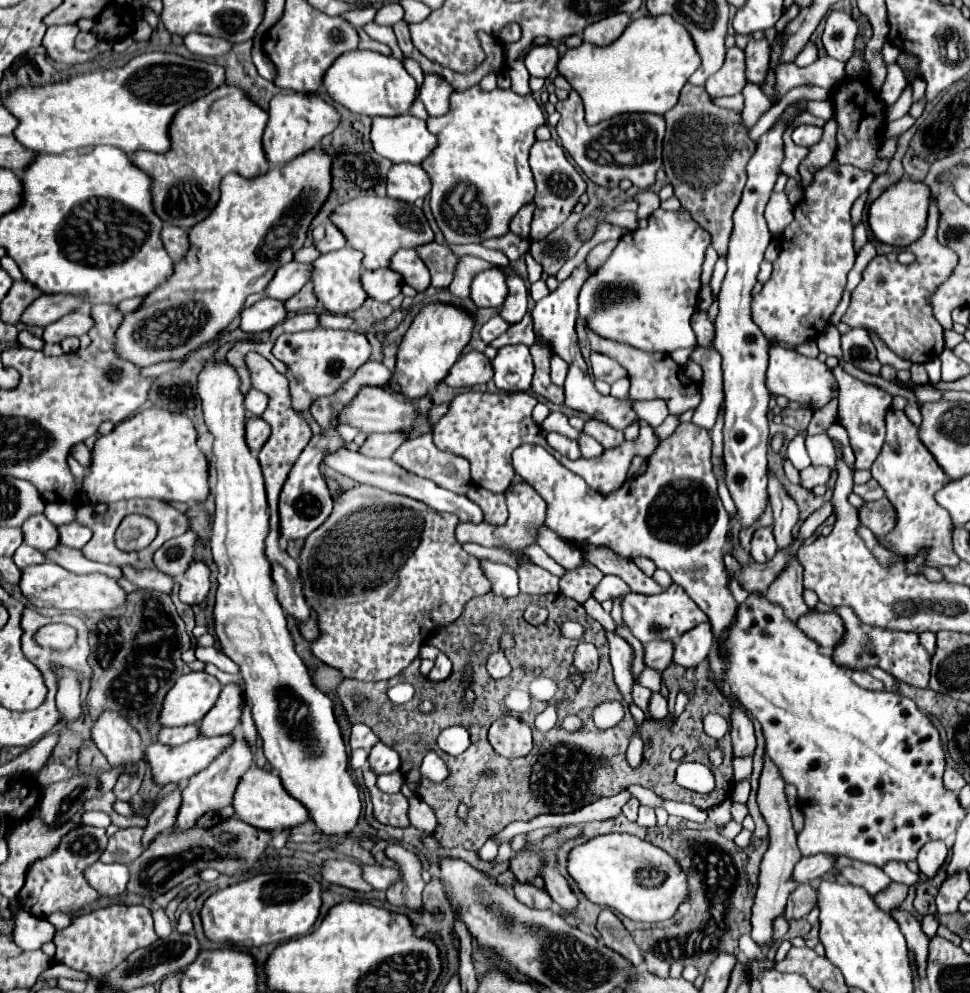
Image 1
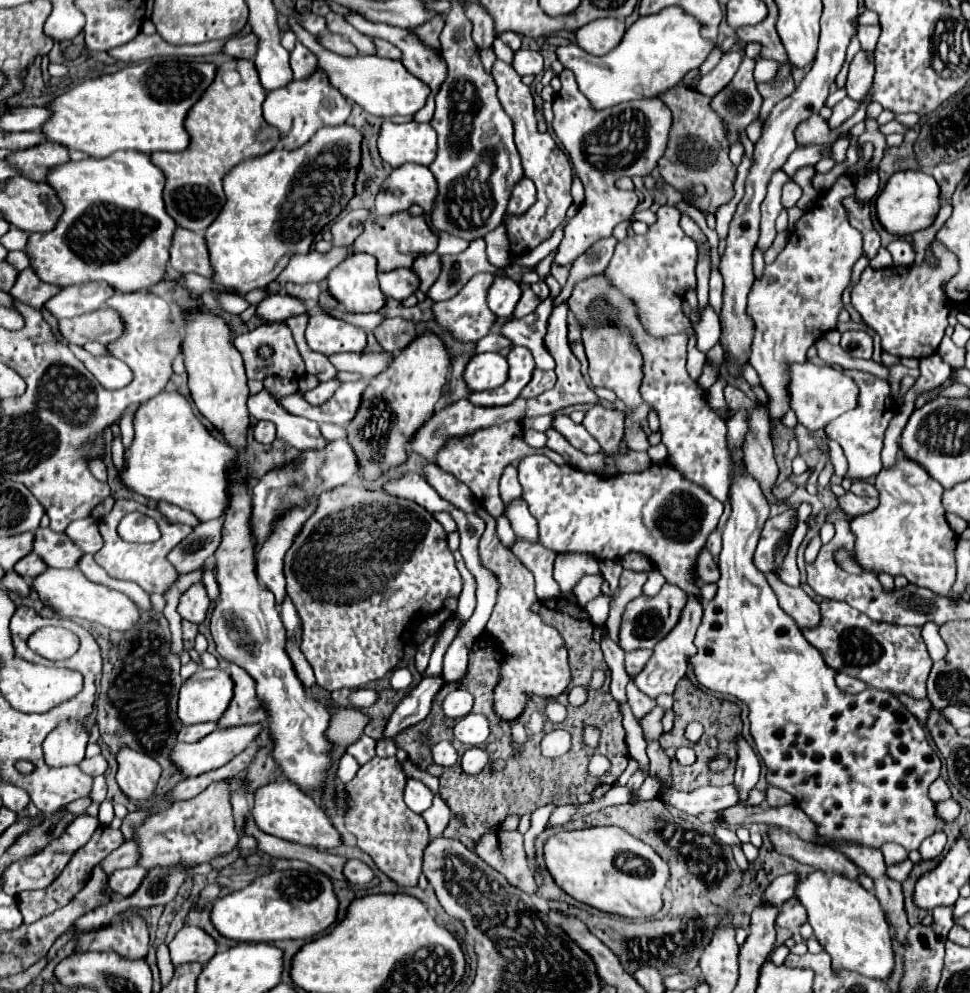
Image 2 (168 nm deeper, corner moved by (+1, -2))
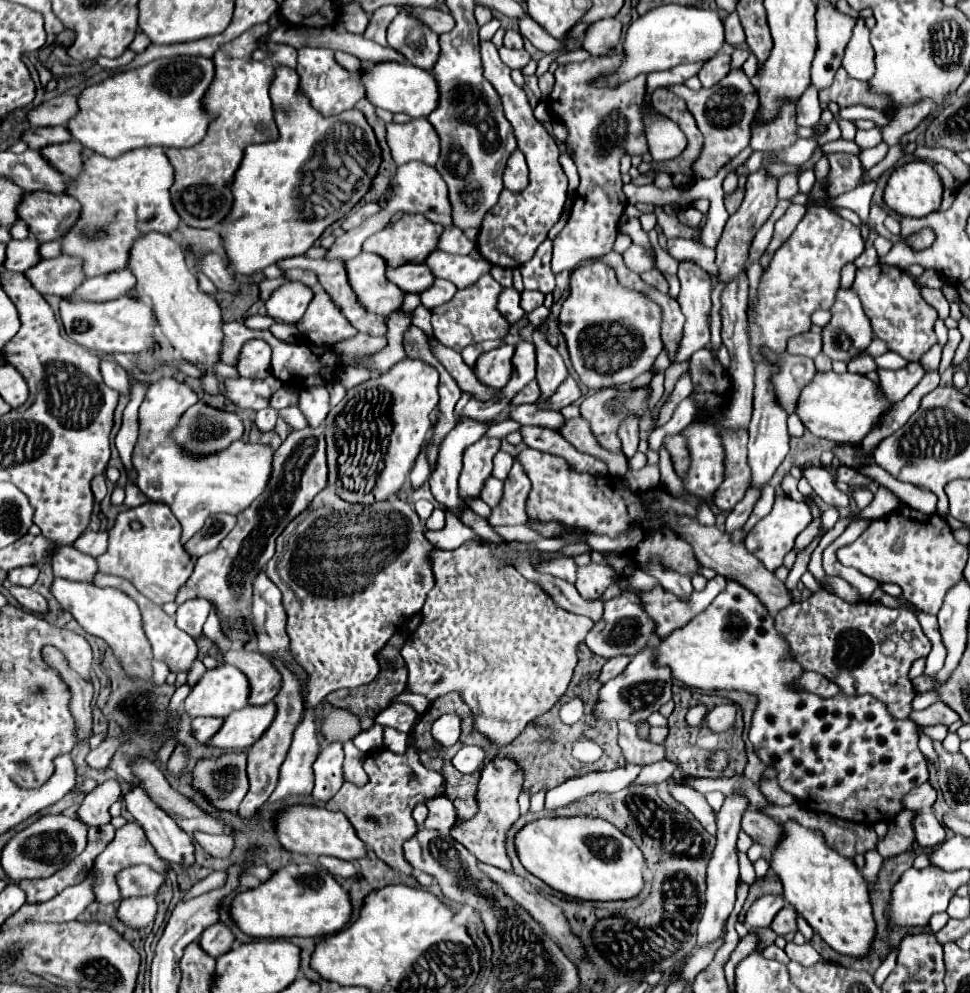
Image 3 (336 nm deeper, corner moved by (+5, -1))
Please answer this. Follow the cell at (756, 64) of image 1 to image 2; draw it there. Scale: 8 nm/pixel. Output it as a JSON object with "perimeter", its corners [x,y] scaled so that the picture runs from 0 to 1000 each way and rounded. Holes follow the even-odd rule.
{"perimeter":[[[766,56],[766,62],[756,81],[733,99],[733,111],[743,119],[752,145],[764,141],[762,133],[768,131],[780,117],[787,99],[782,99],[780,85],[776,81],[778,60]]]}

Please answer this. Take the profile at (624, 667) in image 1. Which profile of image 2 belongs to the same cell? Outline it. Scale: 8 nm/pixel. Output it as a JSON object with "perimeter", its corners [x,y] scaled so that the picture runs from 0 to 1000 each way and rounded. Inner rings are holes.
{"perimeter":[[[648,709],[644,711],[644,717],[642,717],[642,733],[646,737],[646,751],[648,751],[648,759],[663,771],[663,773],[669,773],[669,765],[667,765],[667,759],[665,759],[665,745],[663,745],[663,735],[661,731],[657,729]]]}

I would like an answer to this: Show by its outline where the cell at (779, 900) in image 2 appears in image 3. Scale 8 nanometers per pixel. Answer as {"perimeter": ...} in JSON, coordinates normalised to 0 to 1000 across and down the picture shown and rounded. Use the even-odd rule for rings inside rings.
{"perimeter":[[[795,899],[795,901],[789,901],[785,905],[780,905],[770,921],[768,921],[768,927],[776,934],[776,936],[782,936],[782,934],[793,934],[797,923],[807,915],[809,911],[809,903],[807,901],[801,901],[801,899]]]}

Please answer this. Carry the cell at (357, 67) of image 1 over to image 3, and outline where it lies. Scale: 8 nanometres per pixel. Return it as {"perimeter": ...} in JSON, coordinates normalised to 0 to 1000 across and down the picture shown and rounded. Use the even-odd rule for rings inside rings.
{"perimeter":[[[395,61],[382,65],[382,69],[374,69],[370,76],[374,88],[376,88],[376,98],[382,106],[399,110],[403,114],[420,114],[424,118],[440,118],[448,108],[453,100],[451,92],[451,82],[442,72],[436,72],[428,65],[422,63],[409,63],[409,61]]]}

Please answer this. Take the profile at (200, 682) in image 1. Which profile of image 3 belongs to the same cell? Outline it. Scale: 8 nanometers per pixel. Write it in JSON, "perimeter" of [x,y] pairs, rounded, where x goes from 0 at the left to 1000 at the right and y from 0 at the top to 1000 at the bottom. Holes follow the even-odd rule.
{"perimeter":[[[226,670],[203,686],[189,706],[191,718],[201,722],[234,722],[238,716],[255,710],[257,688],[255,682],[240,670]]]}

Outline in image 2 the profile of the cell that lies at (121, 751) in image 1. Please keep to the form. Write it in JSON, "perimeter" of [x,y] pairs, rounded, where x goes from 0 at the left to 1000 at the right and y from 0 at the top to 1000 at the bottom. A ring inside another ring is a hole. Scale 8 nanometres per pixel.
{"perimeter":[[[123,755],[121,759],[121,790],[125,798],[141,808],[156,808],[162,785],[166,781],[166,771],[152,763],[152,759],[143,759],[139,755]]]}

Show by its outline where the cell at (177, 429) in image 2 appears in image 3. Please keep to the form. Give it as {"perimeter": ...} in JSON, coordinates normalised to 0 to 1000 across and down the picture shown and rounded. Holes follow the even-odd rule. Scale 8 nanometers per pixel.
{"perimeter":[[[164,382],[152,390],[152,398],[143,410],[143,444],[137,454],[137,470],[147,496],[156,505],[166,505],[176,511],[180,521],[189,527],[189,547],[197,543],[209,525],[222,517],[244,519],[257,511],[273,492],[281,452],[275,448],[261,448],[242,444],[226,456],[205,460],[205,456],[193,456],[180,442],[178,434],[185,428],[185,420],[203,406],[203,398],[180,382]]]}

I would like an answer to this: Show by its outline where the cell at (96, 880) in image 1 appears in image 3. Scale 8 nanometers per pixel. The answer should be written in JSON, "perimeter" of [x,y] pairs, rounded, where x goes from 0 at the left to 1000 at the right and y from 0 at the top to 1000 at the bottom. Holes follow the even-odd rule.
{"perimeter":[[[139,871],[139,873],[127,875],[127,879],[123,879],[123,883],[119,885],[123,891],[125,903],[141,903],[141,901],[162,899],[170,883],[152,871]]]}

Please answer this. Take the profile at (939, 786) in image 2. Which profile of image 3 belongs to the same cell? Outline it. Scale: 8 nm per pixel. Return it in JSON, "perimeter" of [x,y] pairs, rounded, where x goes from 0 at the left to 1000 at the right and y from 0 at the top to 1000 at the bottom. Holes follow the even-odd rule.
{"perimeter":[[[952,789],[931,803],[931,811],[933,811],[933,815],[952,817],[952,815],[960,815],[964,805],[966,805],[966,797],[960,793],[960,789]]]}

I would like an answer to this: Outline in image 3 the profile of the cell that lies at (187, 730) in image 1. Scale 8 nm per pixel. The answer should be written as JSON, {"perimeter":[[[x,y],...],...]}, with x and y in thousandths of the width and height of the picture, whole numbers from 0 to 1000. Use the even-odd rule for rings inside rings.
{"perimeter":[[[203,722],[203,724],[199,724],[199,728],[197,728],[197,732],[199,732],[199,742],[201,742],[203,746],[213,746],[213,744],[218,744],[218,742],[226,736],[228,730],[230,730],[230,724]]]}

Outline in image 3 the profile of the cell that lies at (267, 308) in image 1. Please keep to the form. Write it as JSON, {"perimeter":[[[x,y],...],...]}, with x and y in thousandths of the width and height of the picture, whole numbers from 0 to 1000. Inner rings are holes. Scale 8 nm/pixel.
{"perimeter":[[[300,283],[300,285],[292,285],[279,295],[279,299],[273,303],[273,311],[277,319],[296,325],[306,325],[312,319],[321,301],[323,301],[323,293],[319,289]]]}

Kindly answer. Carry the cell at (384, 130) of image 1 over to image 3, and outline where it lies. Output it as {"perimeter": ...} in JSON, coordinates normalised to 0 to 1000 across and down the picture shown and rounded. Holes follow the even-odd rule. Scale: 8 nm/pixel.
{"perimeter":[[[426,120],[422,124],[399,126],[399,146],[409,166],[422,162],[436,162],[448,166],[453,158],[453,138],[440,120]]]}

